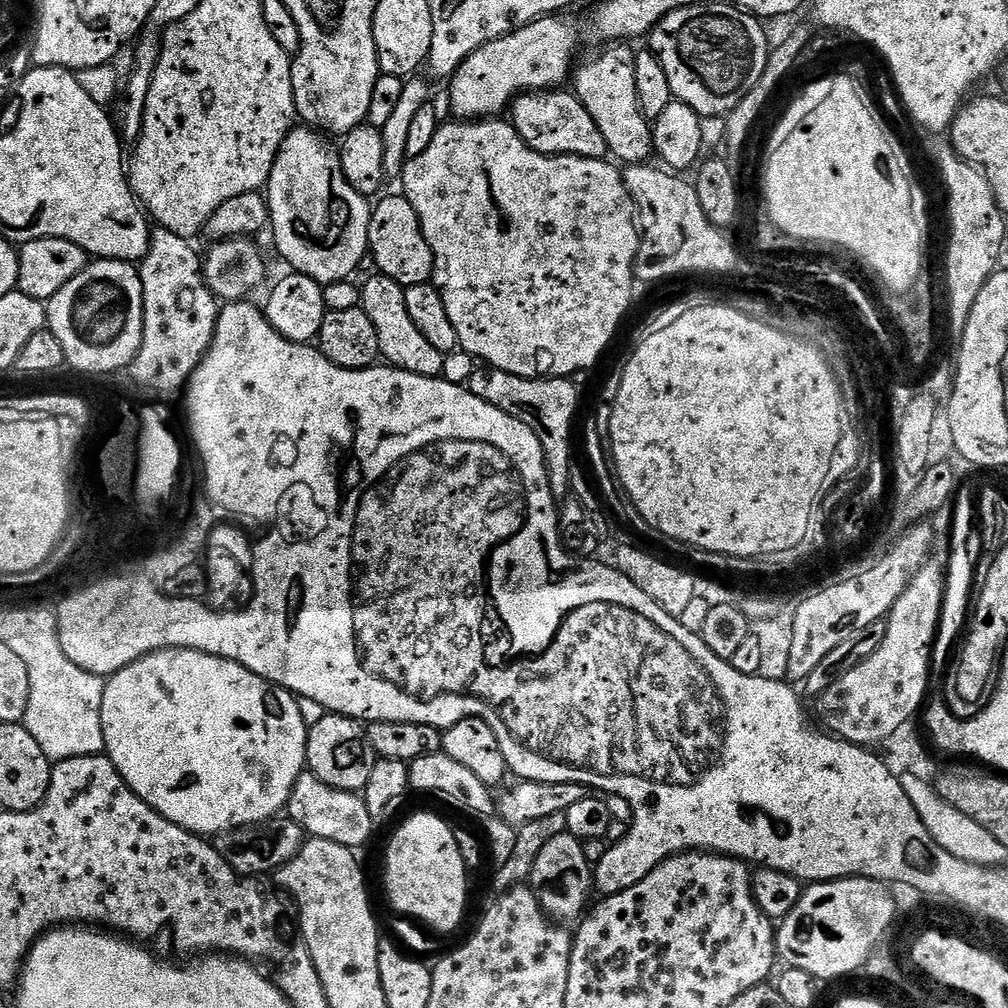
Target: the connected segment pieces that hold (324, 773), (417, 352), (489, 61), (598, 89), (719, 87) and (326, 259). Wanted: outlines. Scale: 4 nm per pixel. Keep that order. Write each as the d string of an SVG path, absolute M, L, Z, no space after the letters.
M324 714L317 724L308 729L307 771L313 772L326 786L342 792L363 793L366 782L370 782L370 770L376 765L377 757L368 744L365 725L350 717Z
M373 274L360 288L360 307L366 318L374 324L374 334L378 336L381 357L391 367L419 376L439 377L444 370L445 353L434 350L422 334L410 322L404 309L404 285L394 282L388 276Z
M553 14L544 16L540 20L535 20L533 24L522 26L517 32L506 34L494 42L486 42L486 46L476 48L458 70L447 85L446 91L450 96L450 106L452 116L457 121L467 122L481 118L496 118L500 112L509 107L517 96L529 90L556 90L561 87L564 79L569 79L573 71L572 51L580 44L580 28L572 20L567 20L567 15Z
M608 46L605 48L608 49L601 56L596 56L593 60L586 61L581 68L579 65L575 69L576 88L574 87L574 95L586 106L590 118L594 118L594 126L598 126L598 134L602 134L602 138L606 138L609 153L613 157L616 155L617 158L615 157L615 159L624 166L643 164L653 159L654 149L652 147L652 124L642 114L638 102L638 90L634 86L634 62L636 57L633 49L628 49L631 48L628 46Z
M697 2L662 18L650 33L650 48L660 57L675 99L701 117L727 117L754 90L768 65L770 43L764 37L763 26L752 13L731 8L726 2Z
M307 126L293 127L282 142L266 185L270 233L277 254L292 267L289 269L293 273L309 276L321 286L352 278L356 267L366 260L369 255L368 223L372 217L369 201L346 182L337 145L331 142L327 135Z

